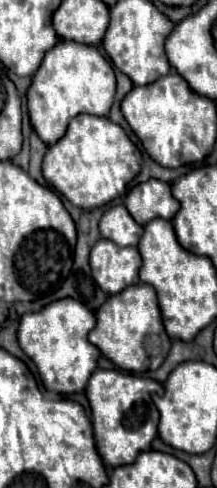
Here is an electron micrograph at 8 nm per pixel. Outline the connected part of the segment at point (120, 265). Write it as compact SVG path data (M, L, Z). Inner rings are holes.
M100 239L90 251L90 269L96 285L114 295L122 289L136 285L142 259L136 247L118 247L108 239Z

